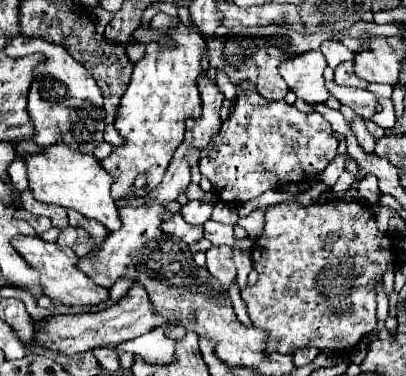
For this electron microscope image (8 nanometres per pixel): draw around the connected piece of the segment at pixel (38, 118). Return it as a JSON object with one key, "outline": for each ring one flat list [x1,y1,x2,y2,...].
{"outline":[[30,39,30,53,42,53,46,59,34,69,34,79,28,91,28,117,34,125,34,141,40,147,58,143,60,139,82,153,92,153,104,139,104,107,102,93,92,73,62,47,44,39]]}

